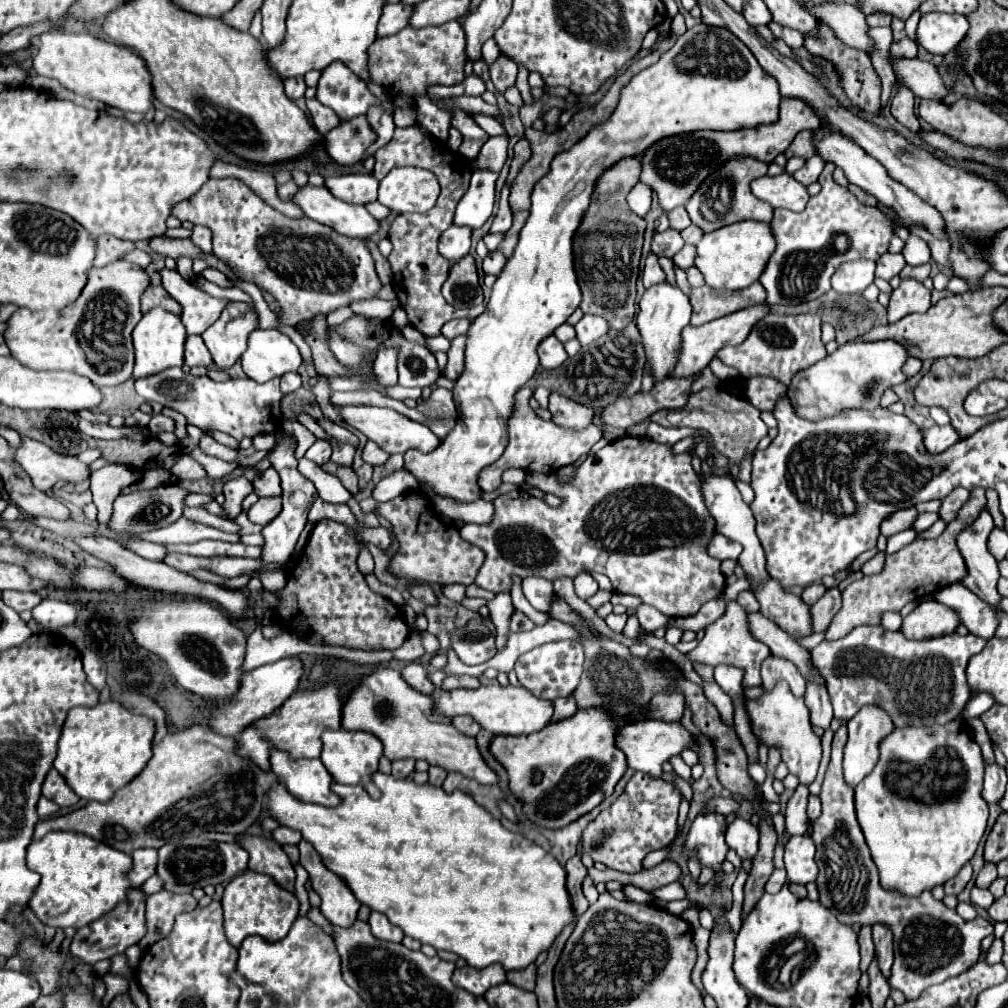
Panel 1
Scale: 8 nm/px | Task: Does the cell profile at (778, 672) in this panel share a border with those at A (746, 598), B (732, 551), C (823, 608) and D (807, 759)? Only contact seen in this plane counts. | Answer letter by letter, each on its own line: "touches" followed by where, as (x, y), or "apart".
A: apart
B: apart
C: apart
D: touches (787, 686)

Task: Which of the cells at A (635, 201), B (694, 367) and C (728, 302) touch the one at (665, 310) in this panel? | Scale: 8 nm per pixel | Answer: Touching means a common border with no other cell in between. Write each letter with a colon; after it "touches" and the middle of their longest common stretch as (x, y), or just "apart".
A: apart
B: touches (679, 349)
C: touches (691, 309)

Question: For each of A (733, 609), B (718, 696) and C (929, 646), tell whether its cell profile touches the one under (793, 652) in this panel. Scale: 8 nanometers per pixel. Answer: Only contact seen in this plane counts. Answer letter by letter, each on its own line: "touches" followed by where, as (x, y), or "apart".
A: touches (755, 637)
B: apart
C: touches (818, 669)

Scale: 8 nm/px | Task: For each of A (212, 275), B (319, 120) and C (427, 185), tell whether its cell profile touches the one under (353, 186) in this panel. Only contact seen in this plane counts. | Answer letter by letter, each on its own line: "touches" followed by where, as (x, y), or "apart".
A: apart
B: apart
C: touches (377, 190)

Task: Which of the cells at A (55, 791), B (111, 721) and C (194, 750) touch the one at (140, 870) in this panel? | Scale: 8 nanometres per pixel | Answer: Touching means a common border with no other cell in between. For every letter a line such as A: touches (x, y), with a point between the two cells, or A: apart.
A: apart
B: apart
C: touches (145, 847)

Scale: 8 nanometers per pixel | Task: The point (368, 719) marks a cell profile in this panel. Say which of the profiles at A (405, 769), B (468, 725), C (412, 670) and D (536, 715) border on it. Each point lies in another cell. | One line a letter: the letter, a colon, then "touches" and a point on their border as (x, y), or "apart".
A: touches (405, 758)
B: touches (458, 729)
C: touches (414, 687)
D: touches (439, 711)

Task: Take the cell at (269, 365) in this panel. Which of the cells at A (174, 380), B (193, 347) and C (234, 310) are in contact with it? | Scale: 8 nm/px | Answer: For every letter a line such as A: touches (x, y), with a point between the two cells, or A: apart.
A: touches (262, 382)
B: apart
C: touches (247, 342)

